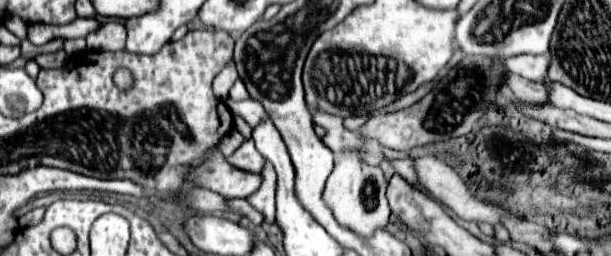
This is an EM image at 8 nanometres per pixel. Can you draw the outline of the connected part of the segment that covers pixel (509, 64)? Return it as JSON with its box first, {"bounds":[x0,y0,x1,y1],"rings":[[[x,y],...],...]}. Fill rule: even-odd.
{"bounds":[504,54,550,82],"rings":[[[520,54],[520,56],[512,56],[512,58],[504,60],[504,68],[522,78],[542,82],[546,76],[546,70],[548,70],[548,62],[550,62],[550,56],[546,56],[546,54],[544,56]]]}

